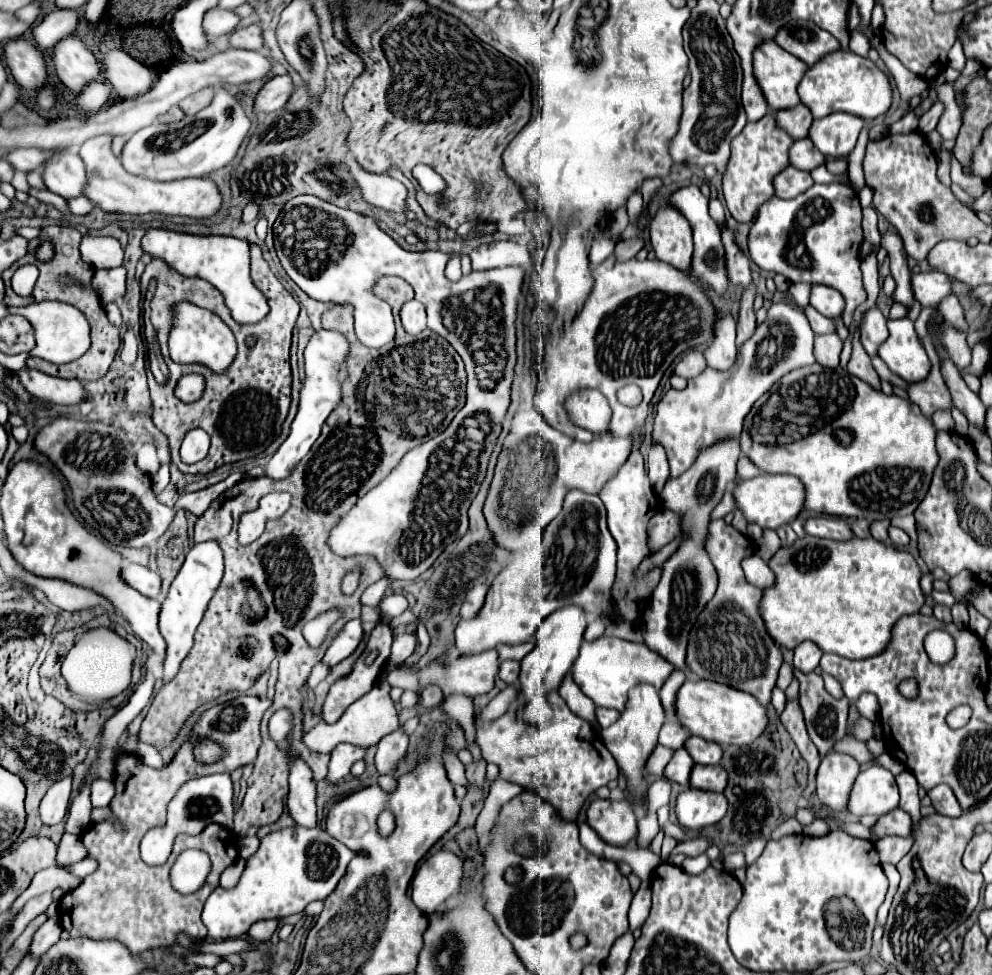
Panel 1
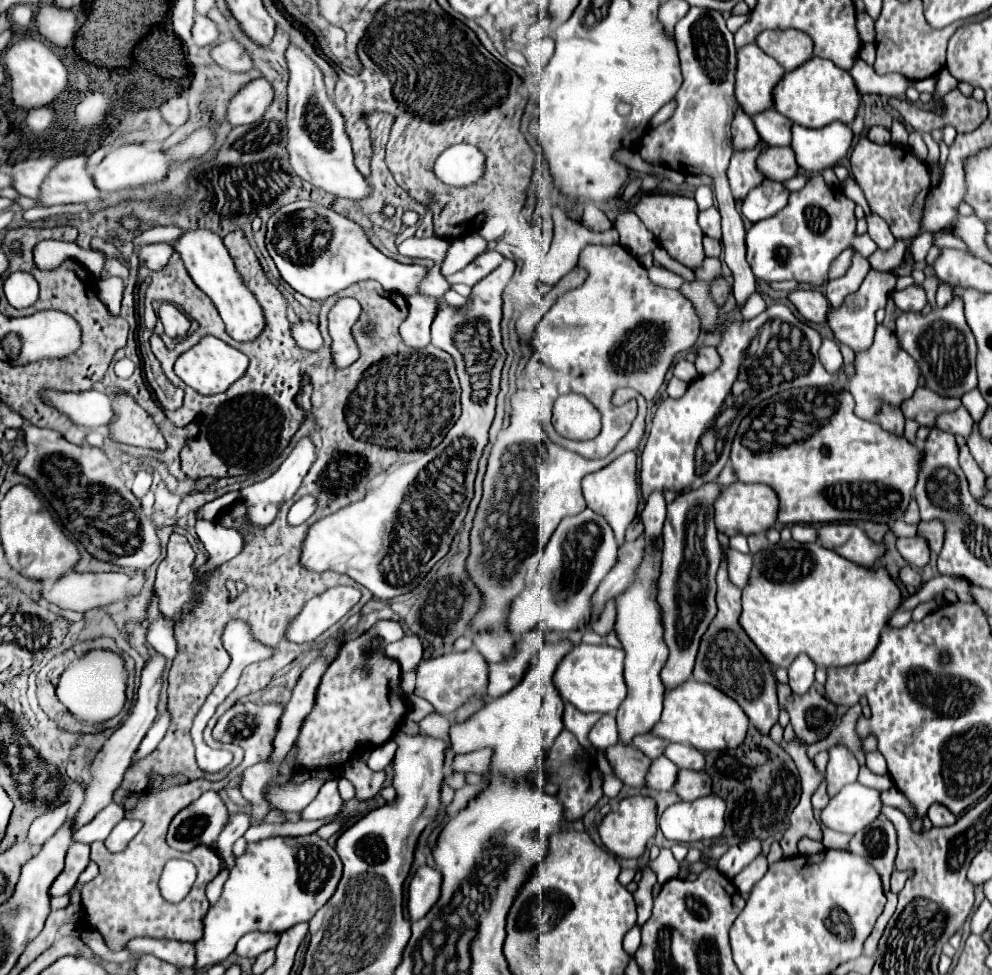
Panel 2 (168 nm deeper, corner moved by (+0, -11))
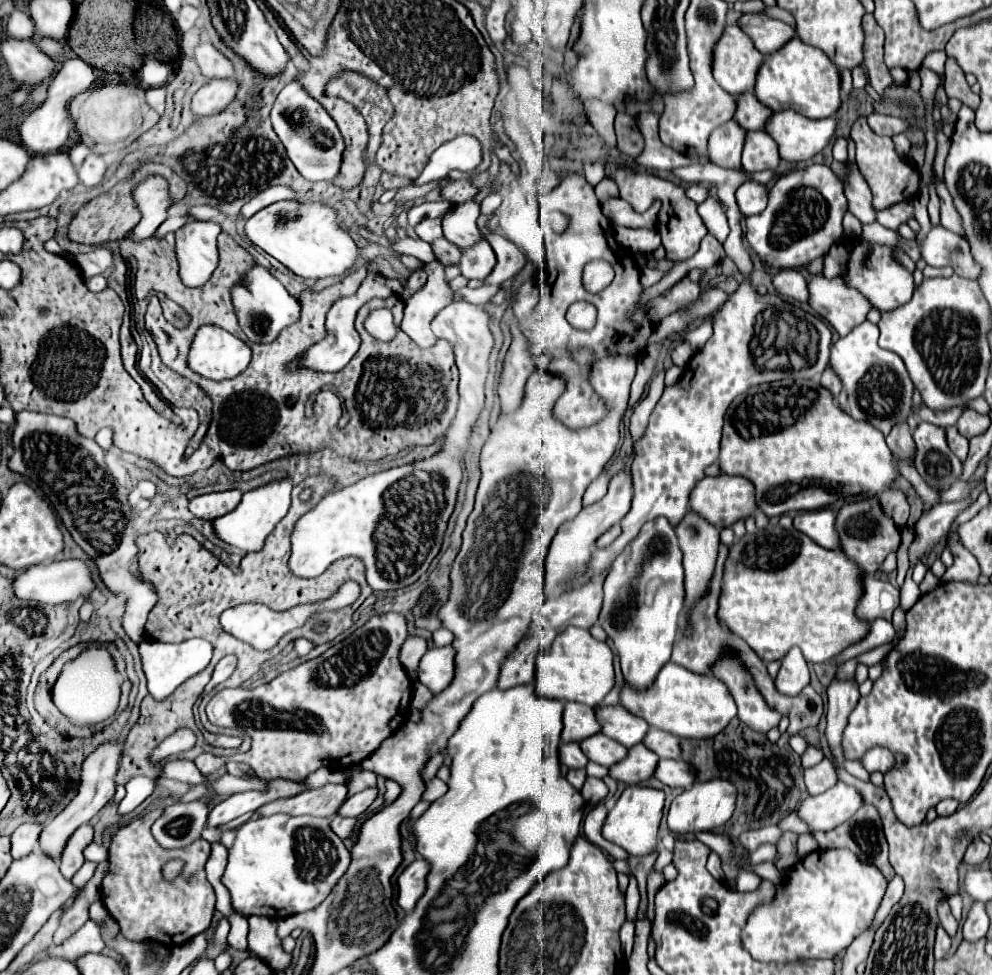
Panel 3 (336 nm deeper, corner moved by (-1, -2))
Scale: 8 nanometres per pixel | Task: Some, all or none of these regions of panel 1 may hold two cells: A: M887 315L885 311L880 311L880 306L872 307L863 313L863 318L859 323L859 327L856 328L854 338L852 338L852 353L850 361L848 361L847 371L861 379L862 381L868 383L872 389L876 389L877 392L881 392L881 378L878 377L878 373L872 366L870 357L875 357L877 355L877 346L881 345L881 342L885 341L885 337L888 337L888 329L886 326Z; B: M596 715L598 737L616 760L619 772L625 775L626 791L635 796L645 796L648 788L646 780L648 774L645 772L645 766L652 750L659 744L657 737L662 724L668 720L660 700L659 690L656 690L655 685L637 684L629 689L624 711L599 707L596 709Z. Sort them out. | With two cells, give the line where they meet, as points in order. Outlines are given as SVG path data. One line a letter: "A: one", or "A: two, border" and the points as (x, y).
A: two, border (858, 327), (859, 343), (869, 357)
B: two, border (621, 711), (615, 721), (605, 728), (598, 729)

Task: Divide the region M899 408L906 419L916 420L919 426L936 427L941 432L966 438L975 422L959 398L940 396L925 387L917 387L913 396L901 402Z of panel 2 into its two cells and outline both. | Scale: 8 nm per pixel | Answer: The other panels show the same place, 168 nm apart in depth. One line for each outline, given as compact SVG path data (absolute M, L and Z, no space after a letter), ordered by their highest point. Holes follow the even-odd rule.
M917 387L913 396L899 404L906 419L916 420L919 426L930 427L934 427L935 419L942 412L956 410L960 406L959 398L940 396L940 394L925 387Z
M961 405L956 410L942 412L937 416L934 427L939 428L941 432L948 432L948 434L953 435L959 434L967 438L974 422L970 412Z

